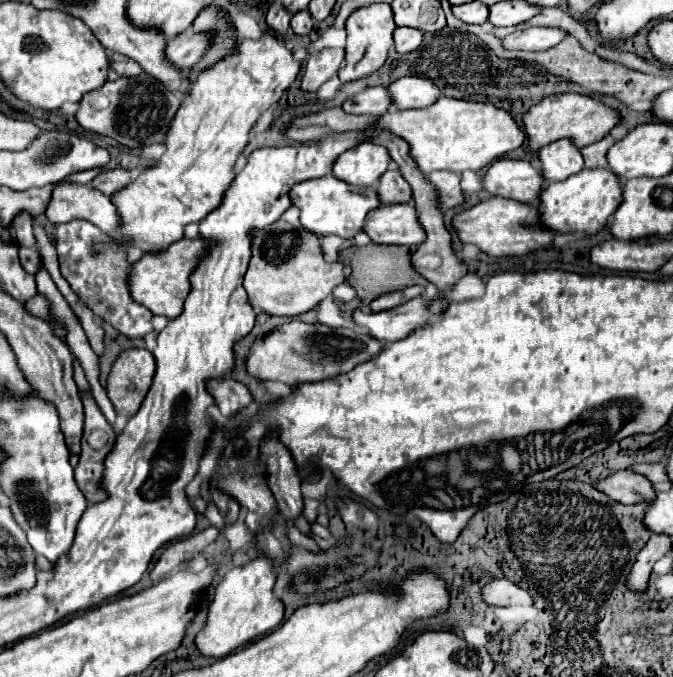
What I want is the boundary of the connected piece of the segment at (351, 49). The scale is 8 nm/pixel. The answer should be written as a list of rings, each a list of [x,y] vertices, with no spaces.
[[[390,4],[364,6],[364,8],[356,10],[346,22],[346,30],[348,30],[346,60],[344,60],[344,66],[338,70],[338,78],[342,82],[352,82],[352,80],[358,80],[358,78],[364,78],[364,76],[376,72],[388,56],[388,50],[392,46],[394,28],[396,28],[396,24],[392,22]]]

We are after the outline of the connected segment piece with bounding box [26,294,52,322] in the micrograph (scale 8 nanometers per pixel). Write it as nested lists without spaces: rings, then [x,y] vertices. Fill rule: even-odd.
[[[36,294],[36,298],[30,298],[28,302],[26,302],[26,306],[28,306],[28,312],[32,314],[40,314],[42,318],[48,318],[48,322],[52,322],[52,318],[48,316],[48,308],[46,308],[46,304],[48,302],[44,302],[44,298],[40,298],[38,294]]]

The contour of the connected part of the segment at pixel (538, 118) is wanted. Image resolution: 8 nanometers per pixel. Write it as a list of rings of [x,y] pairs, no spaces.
[[[554,94],[554,96],[546,96],[542,102],[538,102],[536,106],[532,106],[522,122],[524,122],[524,132],[528,138],[528,152],[534,154],[538,152],[542,146],[568,138],[574,142],[574,146],[584,148],[588,144],[594,144],[598,140],[602,140],[616,124],[618,124],[620,116],[616,110],[606,108],[602,102],[590,98],[590,96],[582,96],[582,94]]]

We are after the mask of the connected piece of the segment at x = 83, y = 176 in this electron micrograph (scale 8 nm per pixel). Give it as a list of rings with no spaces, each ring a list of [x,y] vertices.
[[[88,170],[88,172],[80,172],[80,174],[72,174],[66,178],[66,182],[76,182],[76,184],[88,184],[92,182],[92,178],[96,178],[100,174],[100,170]]]

